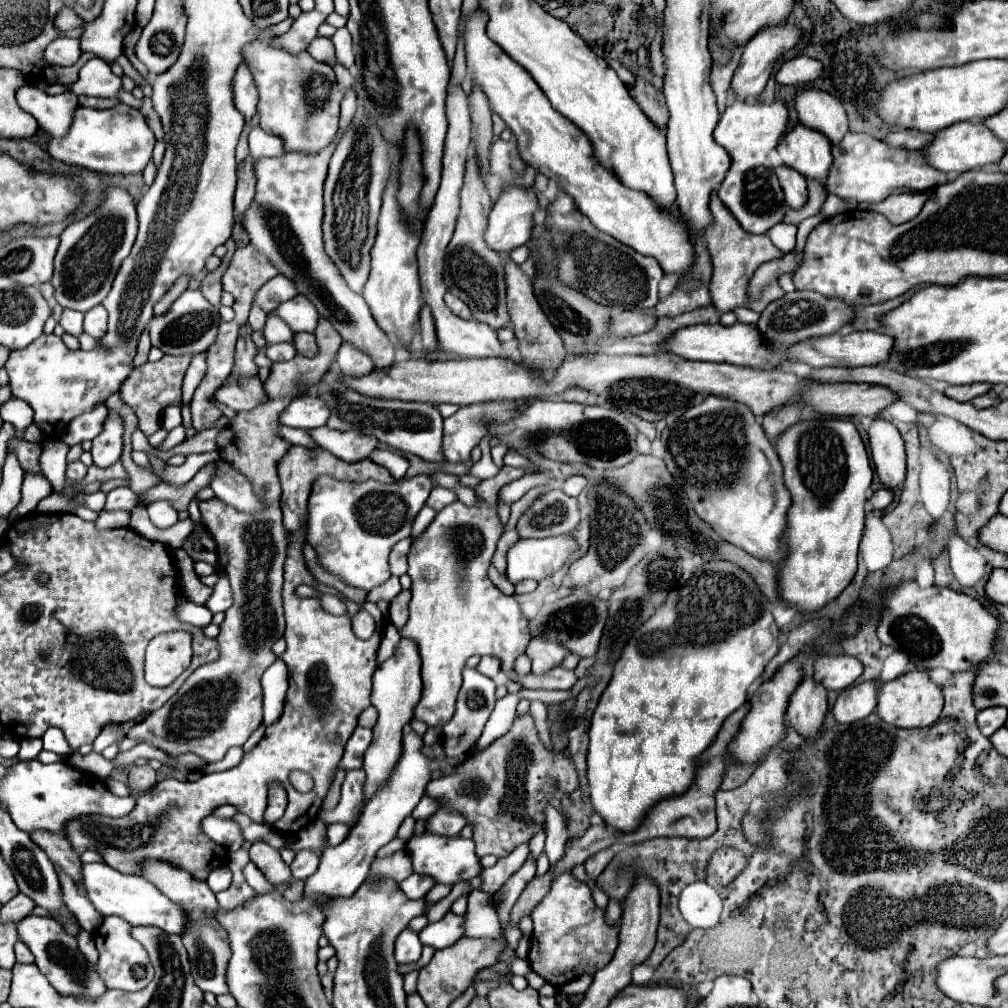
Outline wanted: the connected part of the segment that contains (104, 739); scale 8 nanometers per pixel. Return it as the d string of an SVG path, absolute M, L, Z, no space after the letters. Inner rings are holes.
M134 721L124 723L124 725L116 725L114 729L102 729L102 733L100 733L100 735L94 739L94 743L92 743L92 751L94 751L94 753L102 753L108 745L118 743L122 737L126 737L126 733L130 731L132 725L134 725Z

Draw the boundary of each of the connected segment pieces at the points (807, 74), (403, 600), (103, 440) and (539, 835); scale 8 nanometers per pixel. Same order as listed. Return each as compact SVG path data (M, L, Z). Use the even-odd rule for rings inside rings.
M794 57L786 61L776 73L776 81L780 85L796 85L804 87L820 77L820 61L810 57Z
M400 591L392 601L390 601L390 621L400 629L404 627L408 619L408 603L410 603L410 591Z
M108 411L108 417L104 421L104 429L98 437L92 441L92 457L94 465L98 467L110 467L116 463L122 455L122 435L124 435L124 421L118 411Z
M544 829L536 831L536 835L530 839L530 851L534 853L534 857L538 857L538 855L542 853L542 849L544 849L544 841L546 841L546 831L544 831Z

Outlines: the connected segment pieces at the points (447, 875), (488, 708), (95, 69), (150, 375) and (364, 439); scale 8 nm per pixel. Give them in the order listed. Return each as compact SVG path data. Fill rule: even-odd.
M424 831L422 835L414 835L408 841L408 851L410 851L410 857L412 857L414 873L430 875L430 877L436 879L436 883L454 885L458 881L468 881L468 879L476 877L480 873L480 867L482 867L478 857L474 855L474 841L464 839L462 835L444 837L444 835L432 833L432 831Z
M464 669L464 683L462 683L462 689L458 693L456 713L450 719L450 723L446 723L442 727L442 731L444 731L442 745L444 745L446 757L464 757L476 745L476 741L482 735L482 729L484 729L484 725L494 709L494 703L496 703L494 691L496 691L496 685L492 679L480 675L476 669Z
M92 57L80 69L78 81L68 85L68 91L74 95L92 95L120 101L118 95L122 91L122 79L110 71L110 65L106 61Z
M164 355L160 361L156 363L146 363L138 369L134 369L130 373L130 377L124 381L120 393L122 399L134 409L134 413L140 419L140 431L144 435L152 435L154 431L160 429L160 411L168 405L180 405L180 397L182 397L182 377L188 369L192 355Z
M318 427L310 429L308 433L320 447L328 449L330 453L334 453L336 457L348 463L366 459L372 453L372 449L376 449L378 445L376 437L358 431L332 431L328 427Z

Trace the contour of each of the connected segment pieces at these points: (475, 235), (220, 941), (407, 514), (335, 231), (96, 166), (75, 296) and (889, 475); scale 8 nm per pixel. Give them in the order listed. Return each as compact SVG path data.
M470 155L466 163L464 187L460 191L460 215L456 221L456 231L452 241L446 247L444 259L444 283L452 295L462 299L476 321L488 323L492 329L502 329L508 325L506 311L506 283L504 283L504 261L484 243L484 231L488 227L488 215L492 209L492 201L488 197L486 185L480 177L480 169L476 167L476 159Z
M146 861L140 875L144 875L148 881L152 881L164 895L166 895L166 879L172 879L170 881L170 885L172 885L172 901L180 903L190 915L188 931L182 935L182 941L184 941L184 947L186 947L188 957L190 957L194 983L202 991L228 993L228 987L226 987L226 963L228 963L228 957L230 957L230 949L228 949L226 933L212 919L212 913L218 911L218 903L216 903L216 897L210 891L210 887L204 881L192 879L186 871L180 871L180 869L176 869L172 865L166 865L162 861Z
M322 475L316 479L308 501L306 543L320 555L320 565L350 587L370 593L388 581L388 553L400 539L410 537L410 527L432 491L428 475L416 475L410 481L400 479L392 485L364 481L350 483Z
M356 115L352 125L348 127L346 135L338 143L332 159L330 159L328 177L324 181L324 225L322 225L322 229L324 229L324 247L326 247L328 257L336 263L342 277L350 285L350 289L356 291L356 293L362 291L362 287L364 287L364 283L368 279L368 273L370 273L370 247L374 245L380 199L382 199L382 191L384 191L384 185L386 185L390 161L394 157L396 157L396 151L392 151L384 143L380 131L366 117Z
M124 103L104 111L78 107L68 135L64 139L48 141L48 149L54 159L108 175L140 175L152 159L154 145L156 137L148 127L146 117Z
M106 187L104 201L98 209L86 215L80 221L70 223L60 235L60 247L54 259L54 277L52 285L56 289L54 297L64 309L90 311L100 305L112 281L120 269L120 263L128 257L138 231L136 221L136 203L134 197L122 187Z
M872 419L868 441L878 477L888 489L898 489L906 477L906 453L900 433L890 421Z

